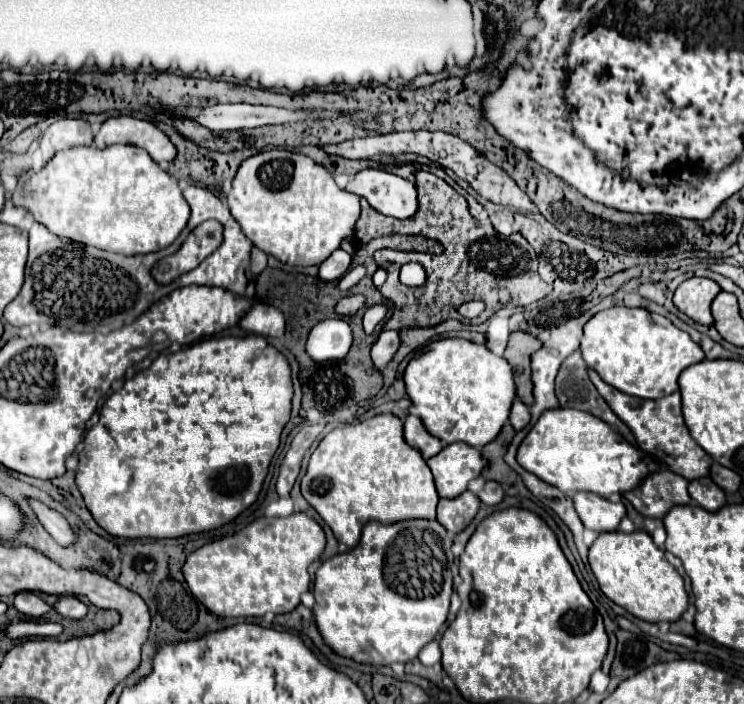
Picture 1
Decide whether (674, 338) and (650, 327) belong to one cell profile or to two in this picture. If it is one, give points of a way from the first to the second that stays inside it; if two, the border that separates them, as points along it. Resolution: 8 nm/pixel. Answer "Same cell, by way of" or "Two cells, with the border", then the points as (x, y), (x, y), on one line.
Same cell, by way of (662, 331)

